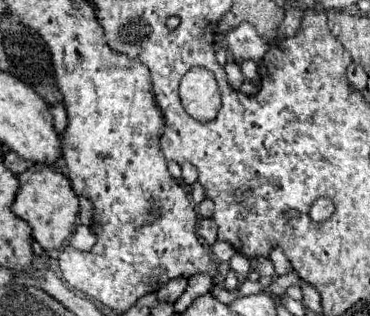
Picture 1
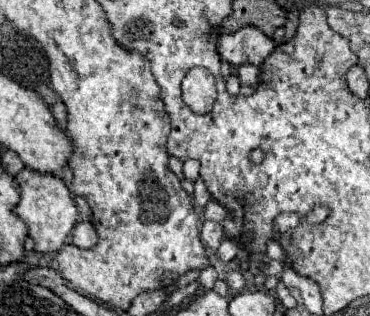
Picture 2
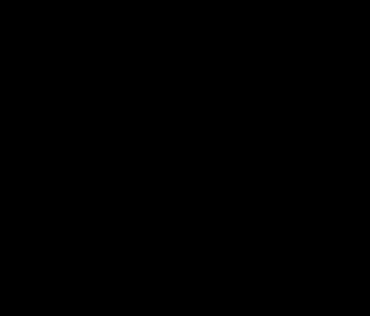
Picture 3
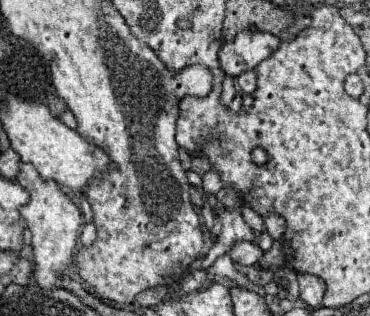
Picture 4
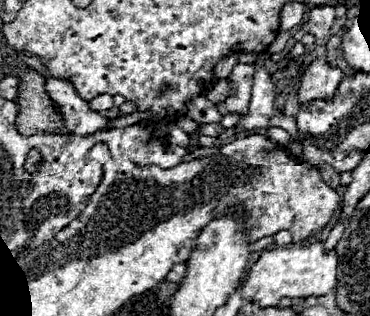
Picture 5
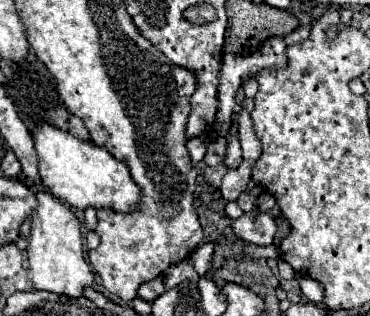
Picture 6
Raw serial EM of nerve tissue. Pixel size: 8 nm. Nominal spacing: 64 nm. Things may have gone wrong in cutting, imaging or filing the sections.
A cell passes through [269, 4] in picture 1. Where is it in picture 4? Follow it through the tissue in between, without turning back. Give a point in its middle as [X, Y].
[243, 14]

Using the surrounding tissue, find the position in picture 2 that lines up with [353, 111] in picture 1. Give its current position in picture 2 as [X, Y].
[353, 109]

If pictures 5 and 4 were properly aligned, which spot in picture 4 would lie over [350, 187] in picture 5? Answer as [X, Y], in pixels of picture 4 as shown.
[135, 315]

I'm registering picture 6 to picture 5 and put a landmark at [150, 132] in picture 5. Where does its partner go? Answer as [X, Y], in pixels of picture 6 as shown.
[214, 133]

